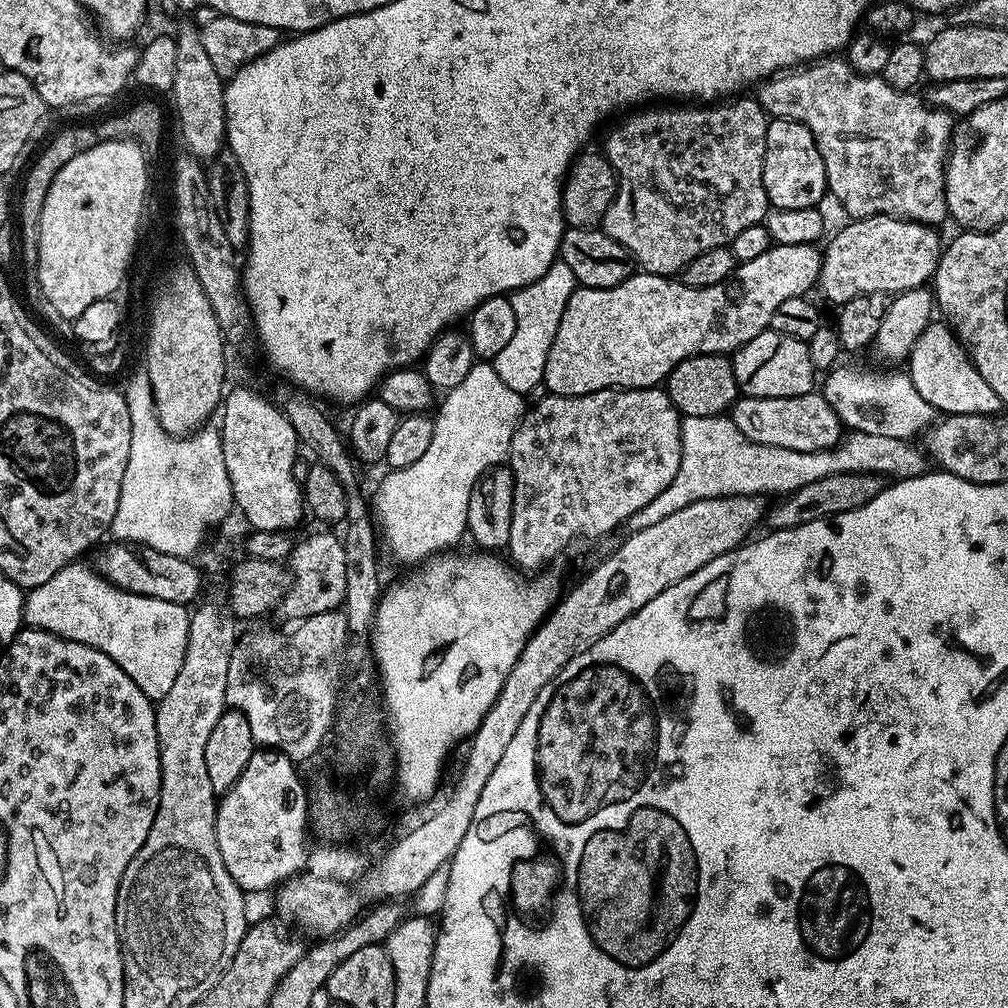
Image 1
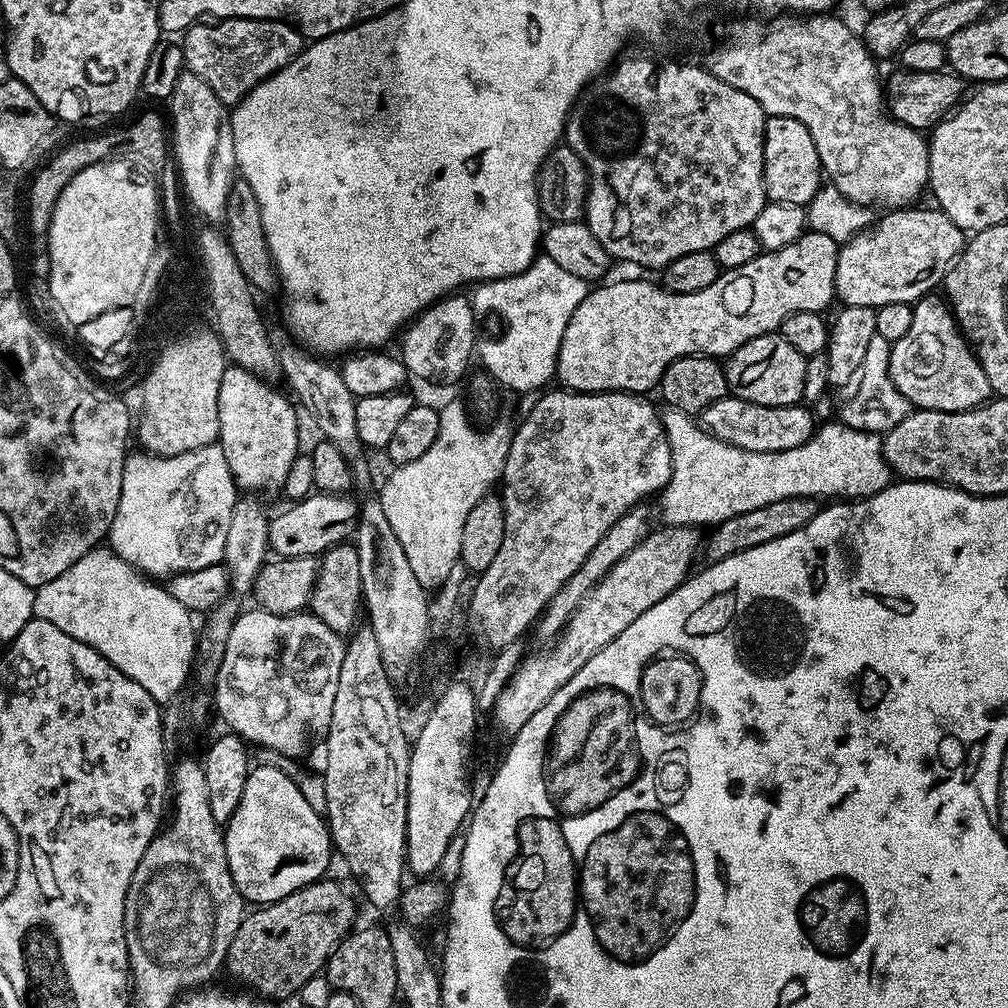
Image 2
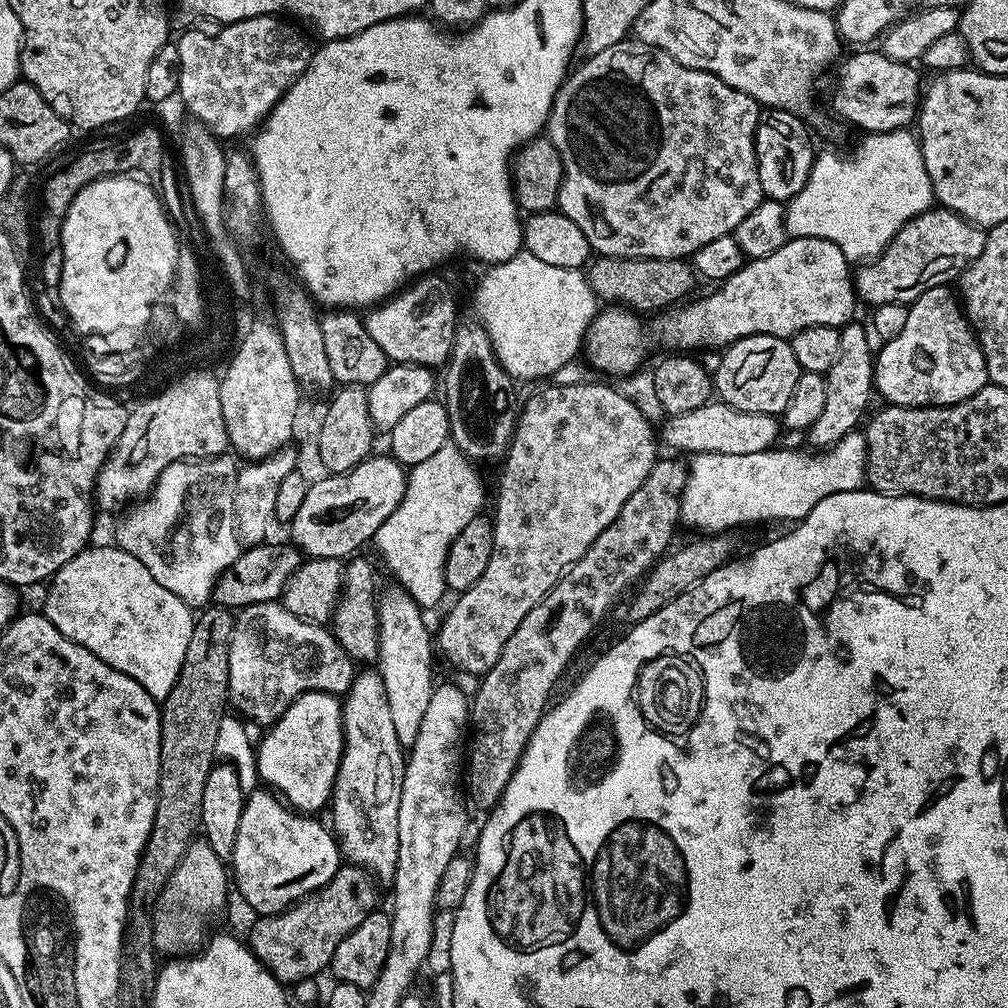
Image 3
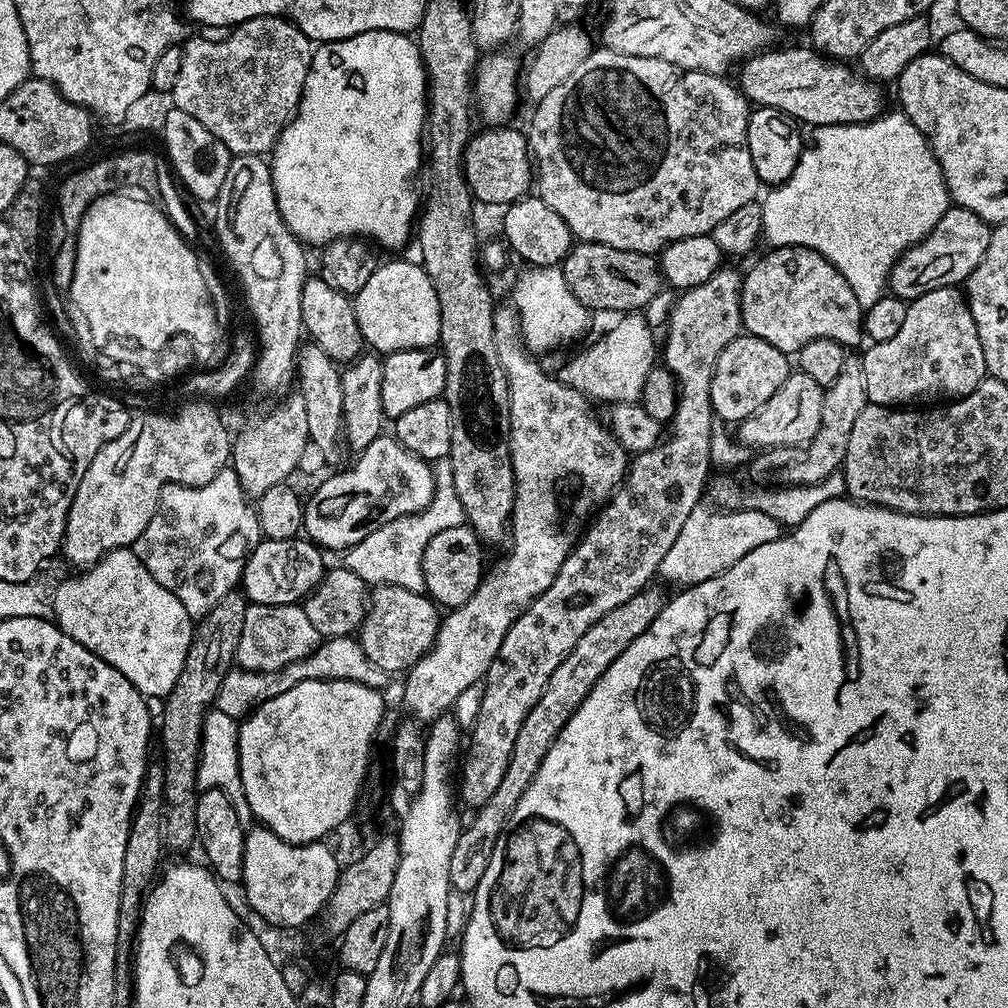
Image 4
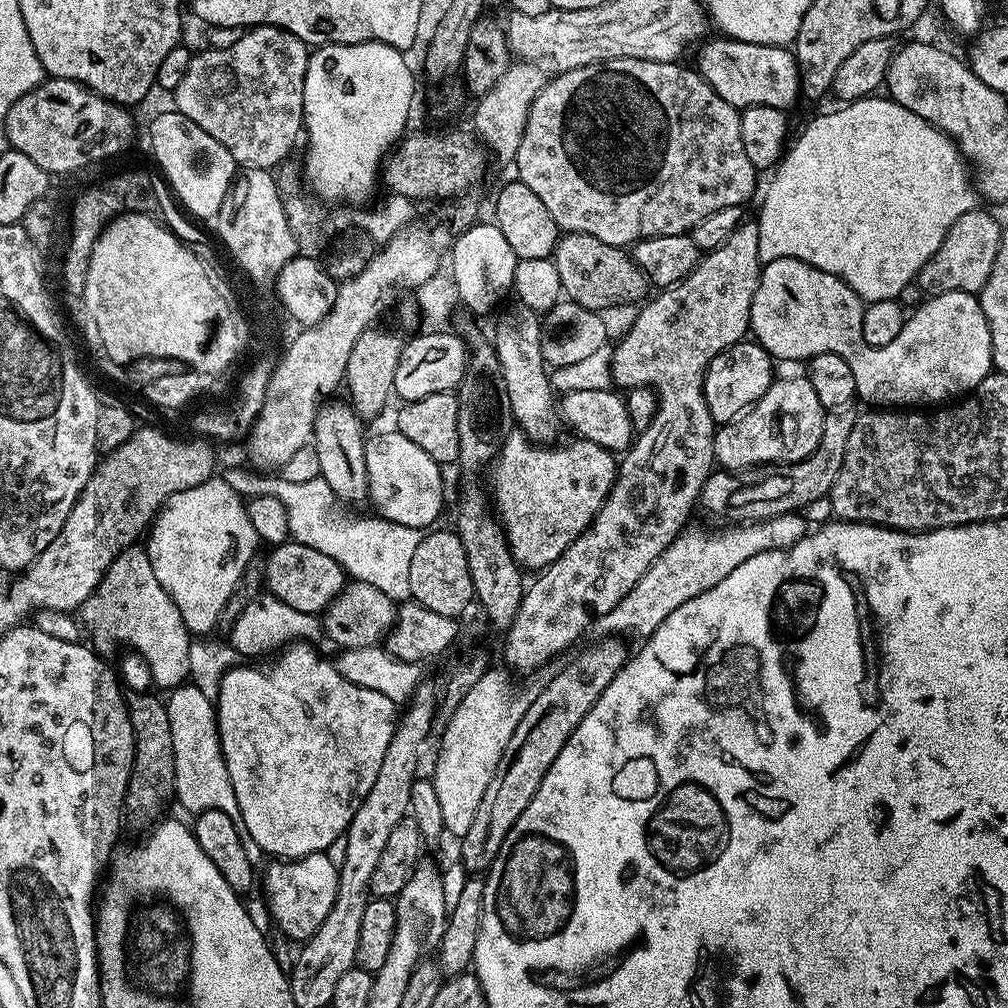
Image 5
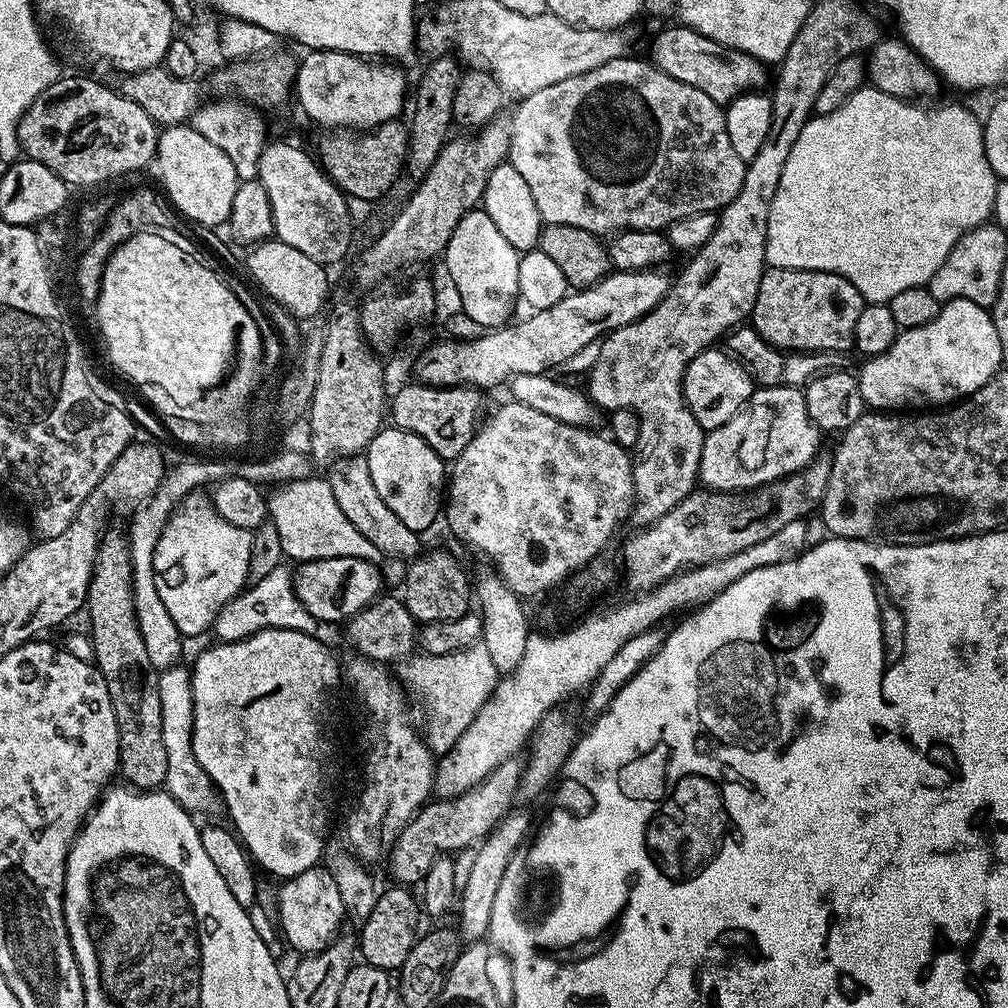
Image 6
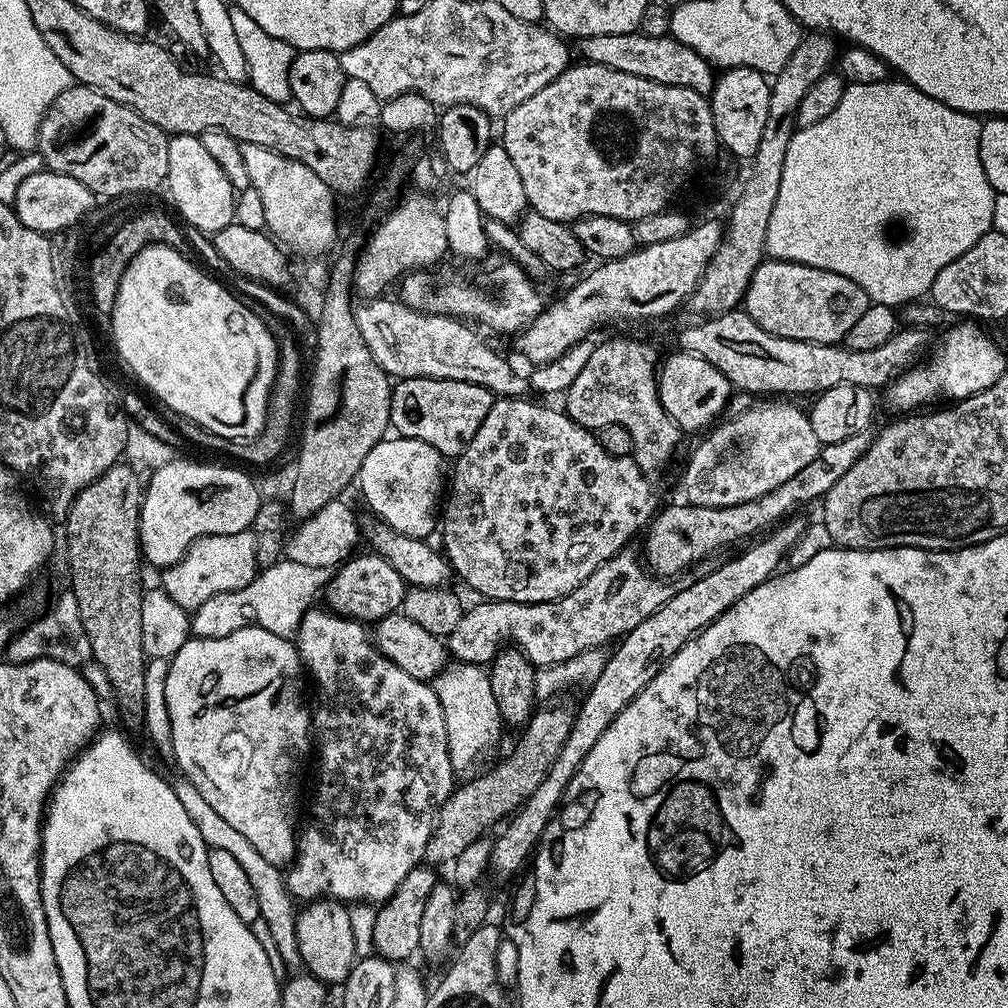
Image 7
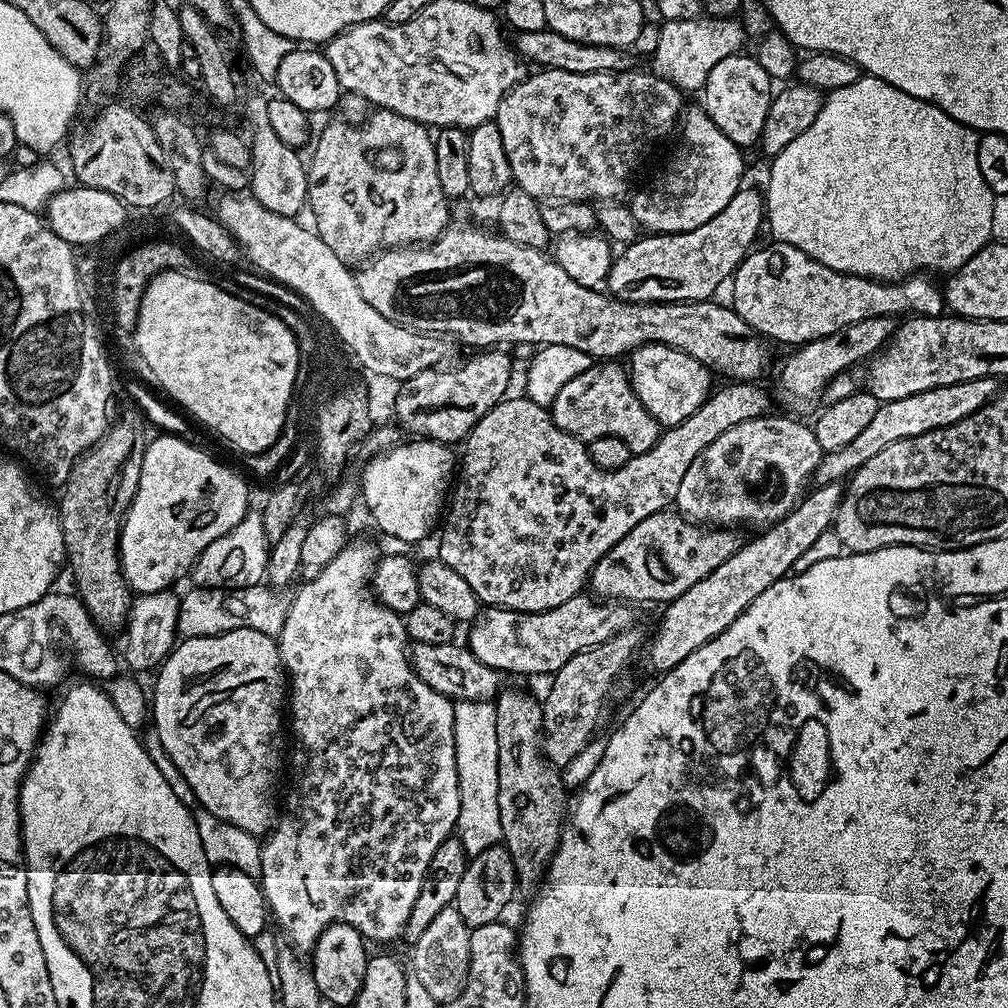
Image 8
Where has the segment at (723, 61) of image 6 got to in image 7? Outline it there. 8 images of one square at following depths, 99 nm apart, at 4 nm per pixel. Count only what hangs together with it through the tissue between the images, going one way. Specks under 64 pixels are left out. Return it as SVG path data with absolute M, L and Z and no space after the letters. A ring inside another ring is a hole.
M639 30L626 34L594 34L581 36L575 41L583 59L590 64L606 66L610 70L622 70L622 74L634 74L650 82L662 82L666 86L682 86L686 90L711 93L714 83L714 68L702 54L690 50L672 35L647 37Z

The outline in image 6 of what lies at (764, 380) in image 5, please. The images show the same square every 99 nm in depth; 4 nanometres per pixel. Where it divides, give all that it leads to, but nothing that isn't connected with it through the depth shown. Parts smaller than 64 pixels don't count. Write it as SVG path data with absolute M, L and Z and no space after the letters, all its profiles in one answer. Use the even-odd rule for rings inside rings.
M720 346L701 350L684 371L684 401L705 433L730 422L730 418L734 418L734 414L747 404L753 391L754 381L748 369Z

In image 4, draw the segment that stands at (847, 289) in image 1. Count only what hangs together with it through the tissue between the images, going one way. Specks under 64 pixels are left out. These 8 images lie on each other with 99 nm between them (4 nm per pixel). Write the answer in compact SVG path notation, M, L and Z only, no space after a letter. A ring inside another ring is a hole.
M949 206L938 226L934 226L934 230L930 230L930 234L926 234L920 244L910 246L898 258L892 273L888 275L891 295L901 296L903 300L911 302L930 290L963 285L978 262L982 262L991 237L992 228L985 220L978 218L978 214L965 208Z

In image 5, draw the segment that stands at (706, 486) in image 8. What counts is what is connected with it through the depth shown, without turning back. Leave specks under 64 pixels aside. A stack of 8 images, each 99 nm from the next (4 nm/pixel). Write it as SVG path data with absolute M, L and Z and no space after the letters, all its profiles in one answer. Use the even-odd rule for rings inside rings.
M807 375L792 376L789 380L777 379L744 415L717 427L714 442L716 464L724 470L747 470L798 462L818 446L825 411Z

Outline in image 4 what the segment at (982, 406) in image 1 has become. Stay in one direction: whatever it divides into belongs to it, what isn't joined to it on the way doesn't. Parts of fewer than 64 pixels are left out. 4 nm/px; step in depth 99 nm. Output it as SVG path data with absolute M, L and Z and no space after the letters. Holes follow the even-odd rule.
M956 286L930 290L911 301L902 330L898 330L889 341L871 343L868 348L862 359L866 394L874 404L901 407L912 406L917 402L944 402L949 398L969 396L986 379L982 342L978 342L978 330L968 309L965 293Z

